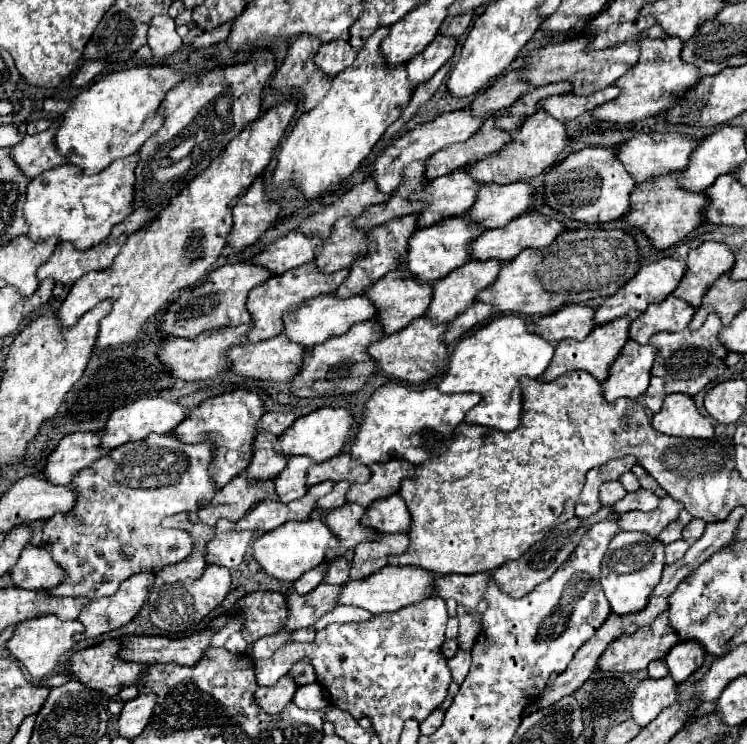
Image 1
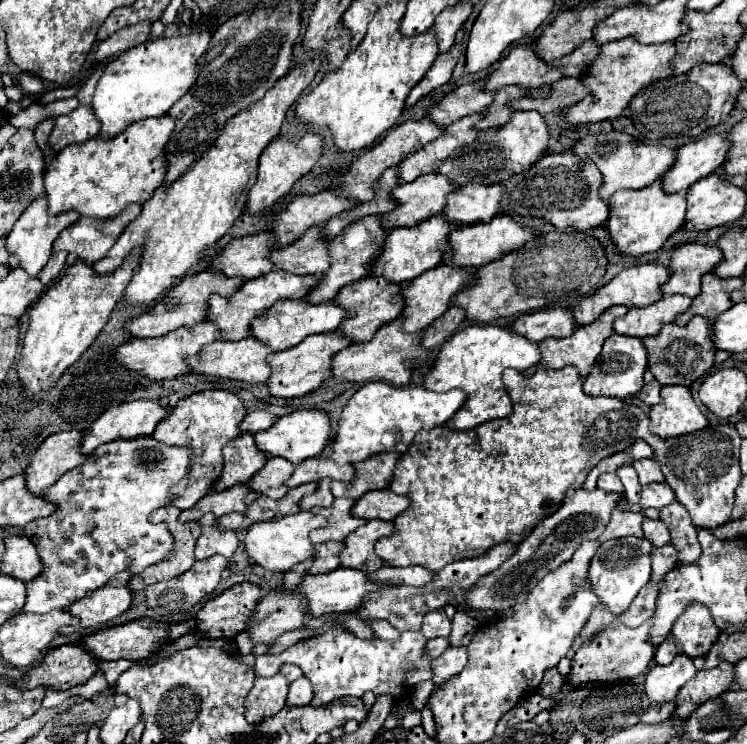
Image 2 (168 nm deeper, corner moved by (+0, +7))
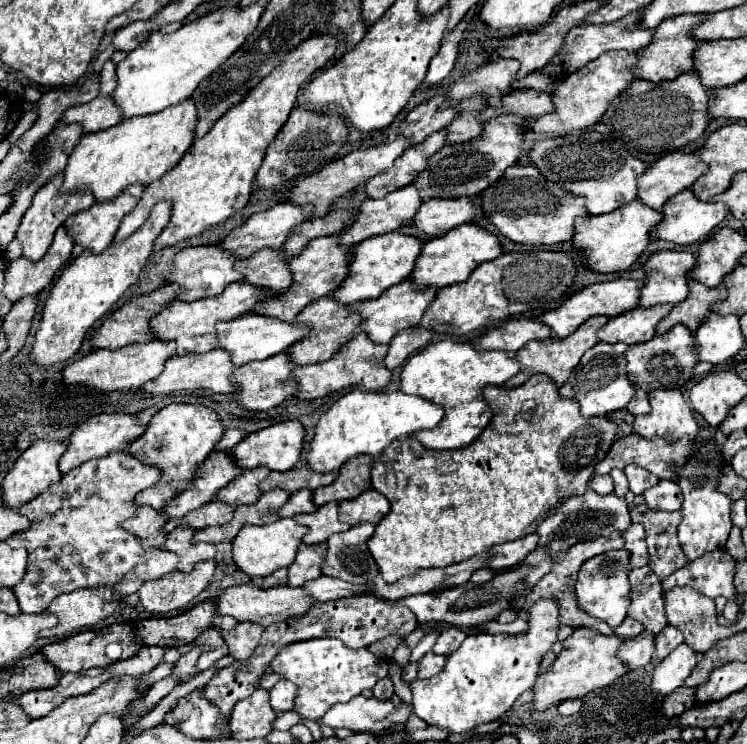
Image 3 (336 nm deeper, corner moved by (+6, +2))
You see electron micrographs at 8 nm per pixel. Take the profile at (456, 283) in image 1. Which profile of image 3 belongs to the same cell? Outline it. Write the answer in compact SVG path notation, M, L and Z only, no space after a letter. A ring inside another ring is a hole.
M404 280L396 286L392 286L390 290L384 290L378 298L372 298L366 302L354 302L350 306L350 310L358 310L358 314L362 314L362 326L358 328L358 332L370 334L372 342L388 344L396 332L410 328L410 326L416 326L420 322L424 310L430 306L434 296L436 296L436 290L416 286L412 280Z

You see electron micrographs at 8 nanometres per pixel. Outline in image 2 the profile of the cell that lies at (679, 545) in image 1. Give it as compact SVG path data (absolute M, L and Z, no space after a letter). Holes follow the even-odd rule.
M672 543L652 551L652 579L660 579L664 573L672 571L678 565L676 547Z

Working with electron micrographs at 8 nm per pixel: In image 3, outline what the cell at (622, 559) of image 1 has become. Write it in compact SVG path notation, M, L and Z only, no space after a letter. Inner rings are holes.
M612 550L600 556L590 558L582 564L576 582L576 602L586 614L604 620L610 628L616 628L626 618L626 610L630 606L630 582L628 582L628 560L630 554L626 550Z

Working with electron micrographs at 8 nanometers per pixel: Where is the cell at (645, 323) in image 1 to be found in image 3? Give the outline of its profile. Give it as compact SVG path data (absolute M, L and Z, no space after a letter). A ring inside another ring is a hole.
M652 306L652 308L634 308L616 318L610 318L604 328L598 330L598 340L602 342L624 342L628 346L646 342L654 336L656 324L672 310L672 306Z

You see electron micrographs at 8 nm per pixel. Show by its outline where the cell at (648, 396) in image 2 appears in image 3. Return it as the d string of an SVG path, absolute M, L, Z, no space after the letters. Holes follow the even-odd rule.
M634 386L634 390L636 390L636 394L634 394L634 398L628 402L628 412L630 414L634 414L634 416L640 416L640 414L648 414L650 412L650 404L648 404L648 394L642 390L642 388L638 388L638 386Z

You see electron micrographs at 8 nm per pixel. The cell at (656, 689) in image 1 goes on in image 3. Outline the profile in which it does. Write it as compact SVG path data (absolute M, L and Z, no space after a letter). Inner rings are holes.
M678 646L678 650L672 650L654 670L654 690L668 696L678 686L682 686L684 678L690 676L694 666L698 664L698 654L690 650L690 646Z

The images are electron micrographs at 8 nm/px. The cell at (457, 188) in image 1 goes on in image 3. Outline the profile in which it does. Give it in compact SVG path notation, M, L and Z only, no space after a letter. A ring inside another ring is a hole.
M414 186L398 188L380 200L364 200L358 208L358 218L340 232L342 246L354 246L370 236L394 232L410 224L420 208L420 196Z

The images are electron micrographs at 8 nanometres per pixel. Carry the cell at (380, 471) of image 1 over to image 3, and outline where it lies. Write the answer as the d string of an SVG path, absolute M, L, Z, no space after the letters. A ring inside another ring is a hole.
M362 456L362 458L352 458L338 470L338 478L330 486L322 486L314 490L314 504L322 506L332 500L340 502L346 498L356 498L358 494L370 490L370 466L374 458Z

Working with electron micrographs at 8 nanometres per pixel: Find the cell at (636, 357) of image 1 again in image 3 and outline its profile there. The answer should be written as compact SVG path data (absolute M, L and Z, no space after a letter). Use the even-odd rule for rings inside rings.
M598 342L596 346L586 350L586 354L580 358L578 366L574 368L572 376L566 380L566 384L560 386L558 394L562 398L578 400L580 412L582 412L584 418L608 416L614 410L626 408L630 398L634 396L634 388L632 388L632 384L628 382L628 376L626 376L626 358L624 358L626 348L628 346L622 344L622 342L618 342L618 344Z

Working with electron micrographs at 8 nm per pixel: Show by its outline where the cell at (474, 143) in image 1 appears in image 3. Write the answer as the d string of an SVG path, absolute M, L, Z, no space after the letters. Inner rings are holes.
M434 132L424 142L416 146L408 146L404 154L394 162L394 166L374 178L366 184L366 196L368 198L382 198L392 190L404 188L414 182L414 178L426 168L426 158L434 152L438 152L446 144L446 132Z

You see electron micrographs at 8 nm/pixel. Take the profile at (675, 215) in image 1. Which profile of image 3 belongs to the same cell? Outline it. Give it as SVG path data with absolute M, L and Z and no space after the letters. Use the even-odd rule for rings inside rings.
M634 200L610 214L578 218L572 244L584 250L584 256L586 256L584 266L594 272L608 274L608 272L628 270L650 244L650 228L654 228L660 222L660 218L662 218L660 212L648 208L640 200Z

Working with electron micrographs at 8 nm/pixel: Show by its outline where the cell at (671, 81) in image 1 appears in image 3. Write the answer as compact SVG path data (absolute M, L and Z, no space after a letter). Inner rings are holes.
M626 50L606 52L606 54L598 56L586 68L580 68L578 72L570 74L568 78L564 78L556 86L556 90L552 94L554 110L550 114L524 120L522 128L524 130L534 130L534 132L546 132L546 134L554 134L554 136L564 136L572 130L582 130L582 128L588 128L588 126L600 122L608 104L622 90L626 90L628 84L634 80L634 74L632 74L634 64L636 64L636 54L626 52Z

